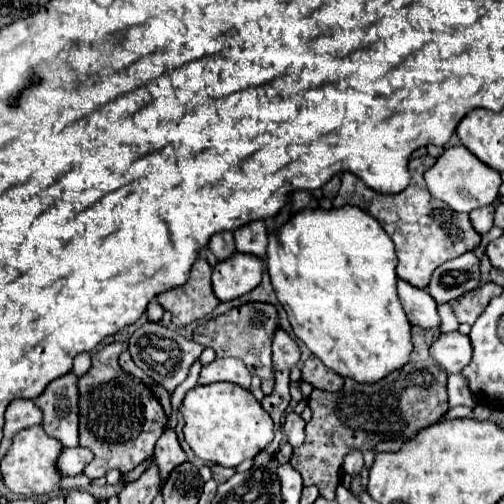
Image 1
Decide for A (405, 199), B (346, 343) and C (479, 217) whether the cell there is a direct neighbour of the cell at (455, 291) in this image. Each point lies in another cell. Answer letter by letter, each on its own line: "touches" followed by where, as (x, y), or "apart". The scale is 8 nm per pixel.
A: touches (443, 263)
B: touches (431, 296)
C: apart

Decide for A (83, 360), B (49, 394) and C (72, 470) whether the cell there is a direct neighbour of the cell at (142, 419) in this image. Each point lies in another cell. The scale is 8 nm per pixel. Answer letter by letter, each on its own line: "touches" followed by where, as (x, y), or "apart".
A: touches (89, 367)
B: touches (77, 411)
C: touches (91, 452)

